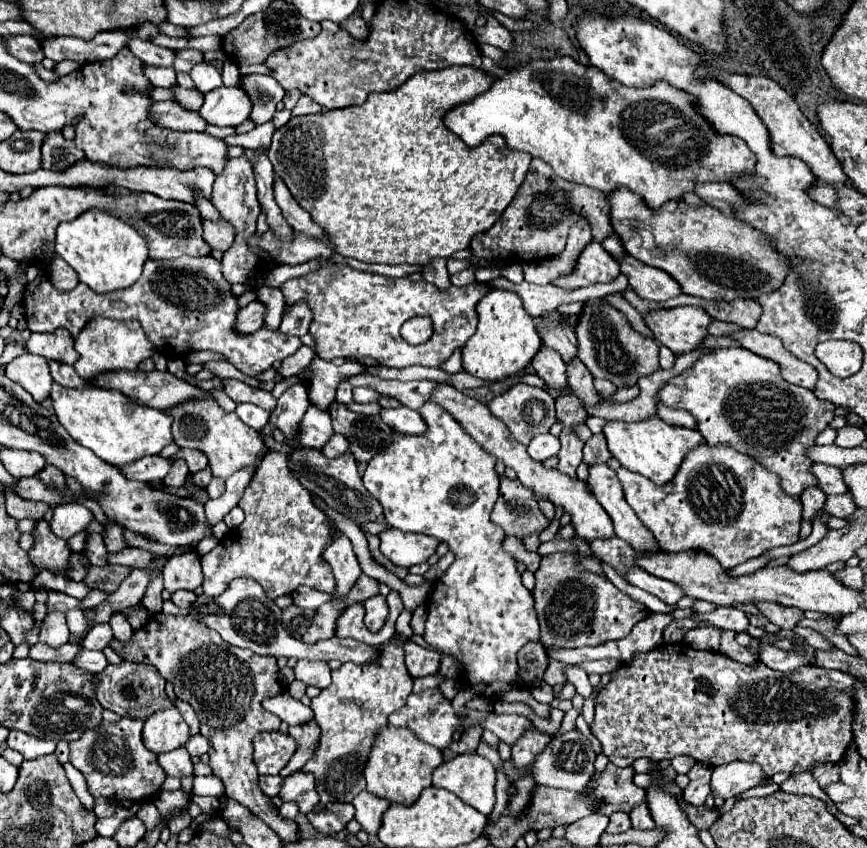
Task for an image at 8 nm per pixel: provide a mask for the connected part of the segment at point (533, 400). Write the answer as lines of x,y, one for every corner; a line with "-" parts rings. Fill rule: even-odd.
516,384
514,388
510,388
508,392
496,396
488,408
492,410
492,414
496,414
496,418
500,418
508,430
512,432
512,436
522,442
528,444
536,434
544,434
550,430
550,426
556,422
556,400
544,390
544,388
536,388
536,386
528,386
528,384

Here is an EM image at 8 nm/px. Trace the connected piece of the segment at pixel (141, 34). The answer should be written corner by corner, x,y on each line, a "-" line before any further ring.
146,22
144,26
138,26
138,30
110,30
110,32
100,32
92,40
80,40
80,38
68,38
68,36
58,36
52,40
42,40
42,48
46,58
54,62
62,60
76,60
78,64
86,62
98,62
98,60
108,60
118,54
120,48
126,48
132,38
154,38
160,34
160,28
152,22

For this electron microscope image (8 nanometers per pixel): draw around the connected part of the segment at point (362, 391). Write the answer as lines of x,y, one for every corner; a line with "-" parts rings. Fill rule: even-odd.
354,388
354,402
370,404
370,402
378,402
380,398
384,398
384,394
380,394
378,390
372,390
372,388

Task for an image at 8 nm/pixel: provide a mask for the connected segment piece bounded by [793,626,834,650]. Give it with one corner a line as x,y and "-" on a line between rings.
796,626
793,630
796,634
802,636
808,644
816,649
829,650
834,646
831,642
825,639
824,636
810,628

